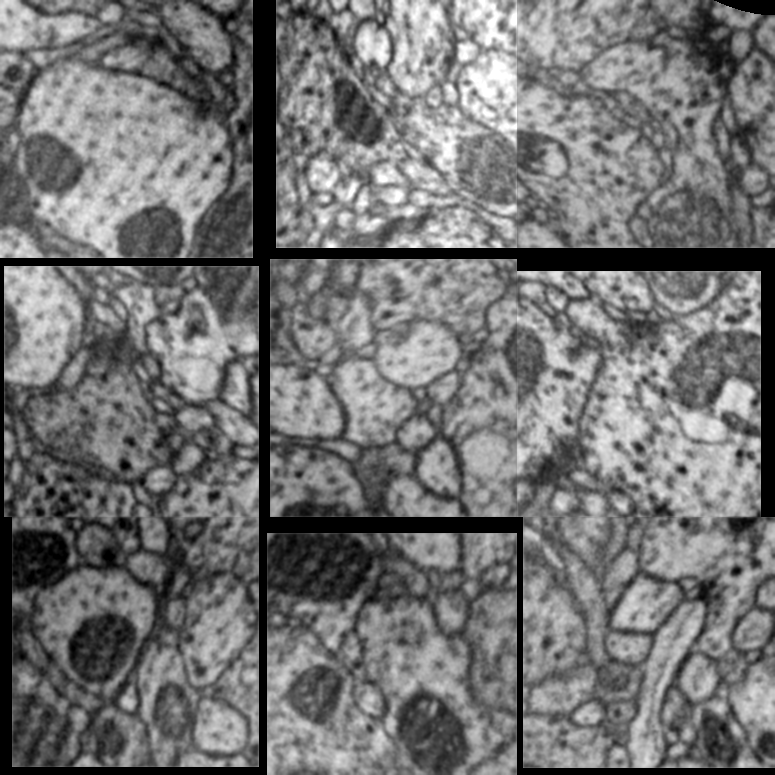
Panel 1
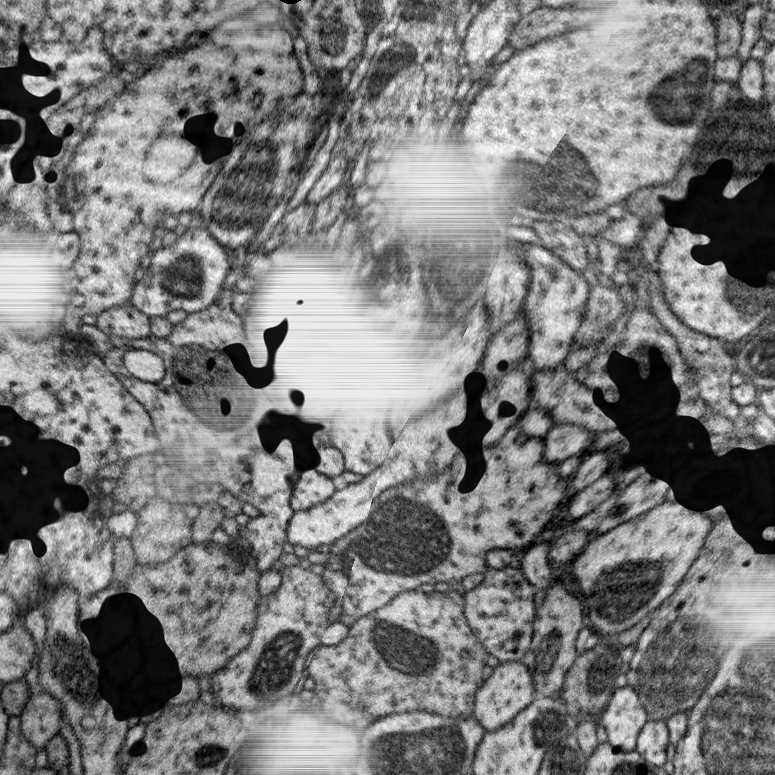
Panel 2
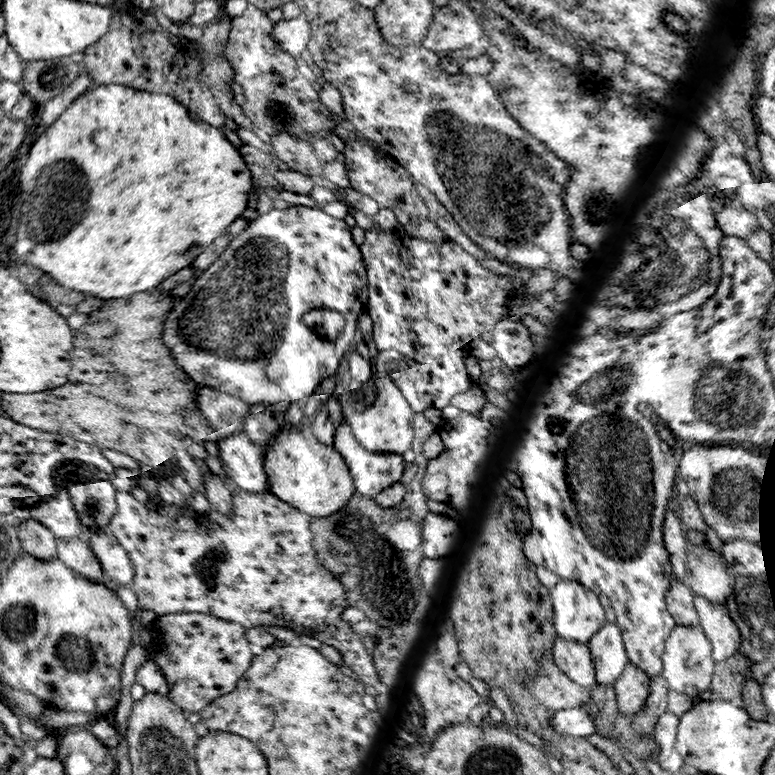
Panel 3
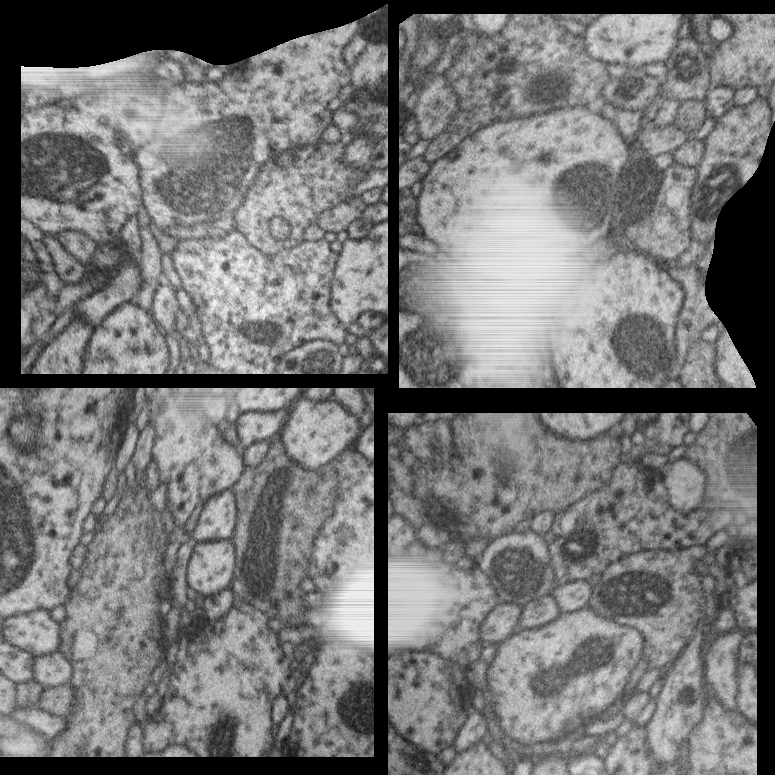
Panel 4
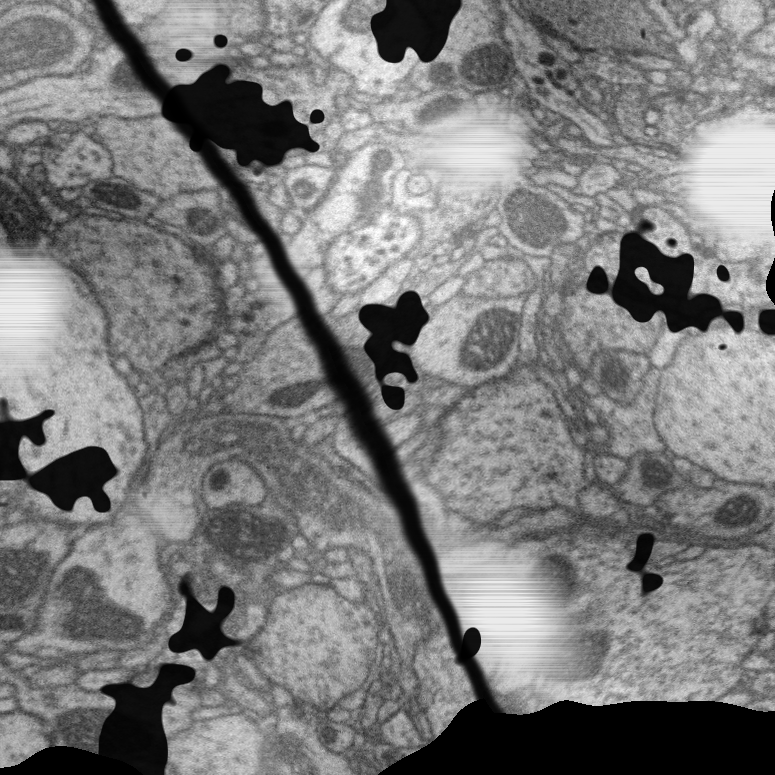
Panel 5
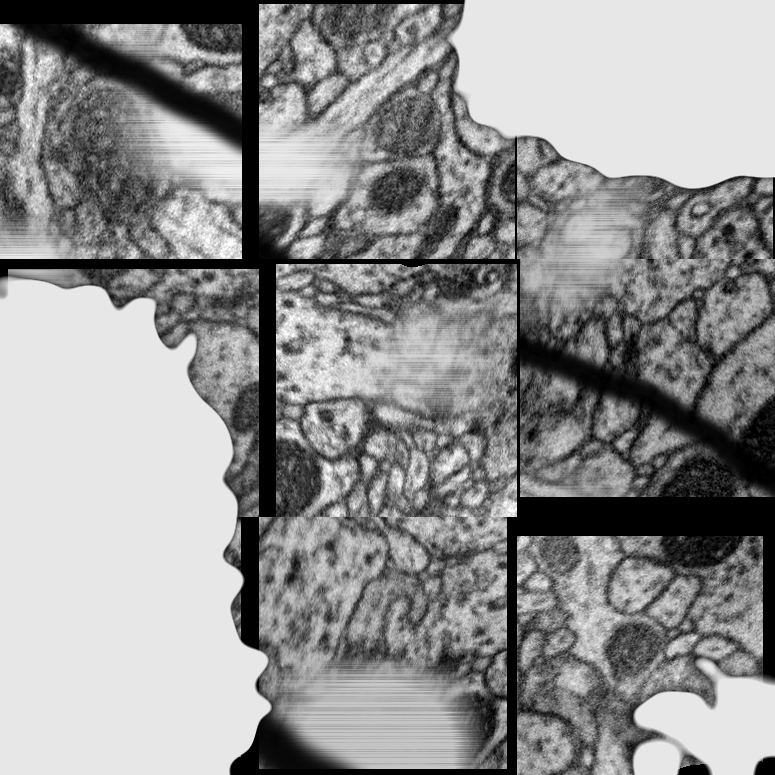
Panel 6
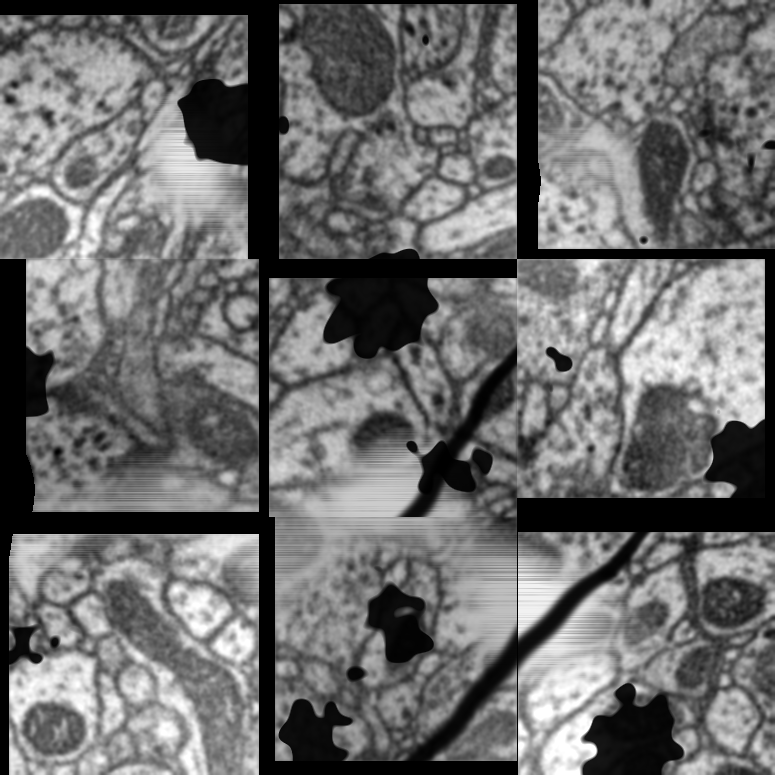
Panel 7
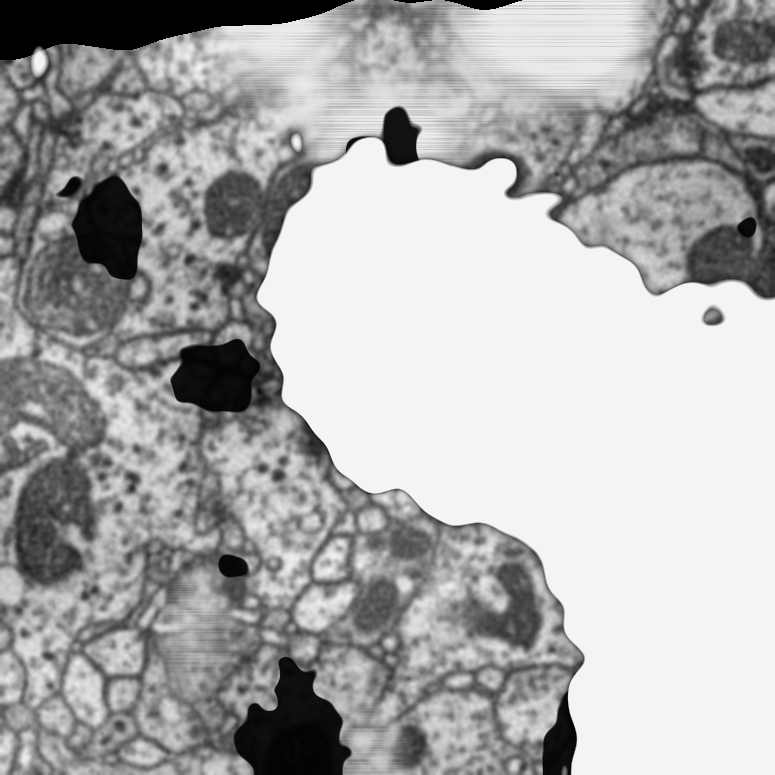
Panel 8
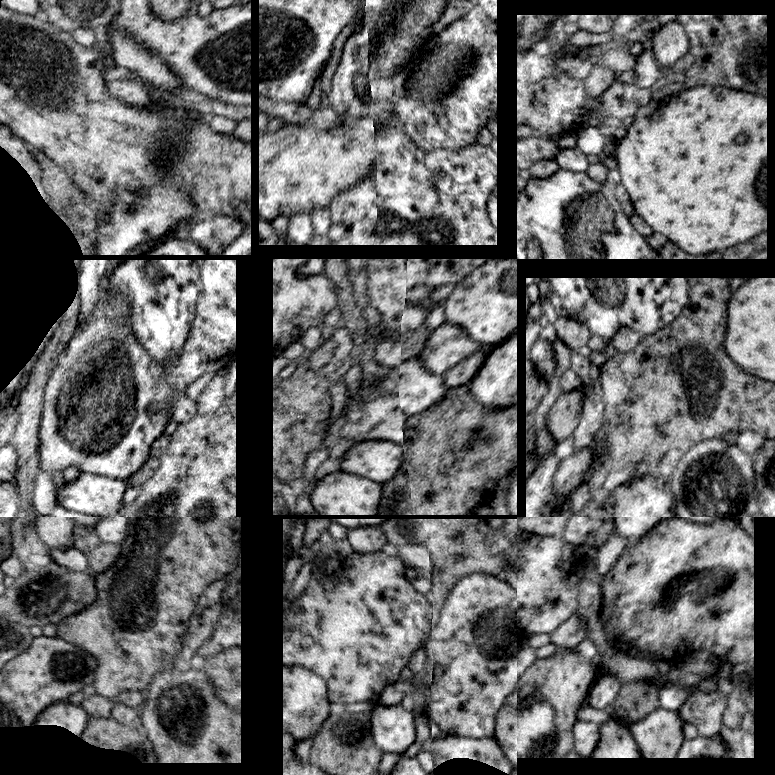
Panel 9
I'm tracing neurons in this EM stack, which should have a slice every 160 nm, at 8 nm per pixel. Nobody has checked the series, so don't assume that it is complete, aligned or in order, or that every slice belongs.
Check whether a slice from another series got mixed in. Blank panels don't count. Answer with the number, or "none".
5

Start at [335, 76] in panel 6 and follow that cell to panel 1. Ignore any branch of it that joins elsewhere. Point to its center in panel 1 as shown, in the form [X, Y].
[240, 429]

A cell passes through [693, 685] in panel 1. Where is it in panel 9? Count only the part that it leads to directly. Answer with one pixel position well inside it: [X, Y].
[56, 525]

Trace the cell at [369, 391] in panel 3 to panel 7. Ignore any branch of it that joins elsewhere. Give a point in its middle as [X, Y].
[447, 101]

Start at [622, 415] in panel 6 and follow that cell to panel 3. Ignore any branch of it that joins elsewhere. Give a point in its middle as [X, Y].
[441, 537]

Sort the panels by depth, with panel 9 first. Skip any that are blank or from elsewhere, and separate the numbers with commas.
9, 4, 3, 8, 1, 2, 7, 6

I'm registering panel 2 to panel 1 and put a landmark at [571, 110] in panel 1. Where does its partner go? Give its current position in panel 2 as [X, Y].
[133, 100]

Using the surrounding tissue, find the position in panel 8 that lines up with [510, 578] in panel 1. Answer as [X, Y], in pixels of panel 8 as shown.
[255, 621]

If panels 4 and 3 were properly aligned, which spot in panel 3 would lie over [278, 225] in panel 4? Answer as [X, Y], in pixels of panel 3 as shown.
[414, 223]

